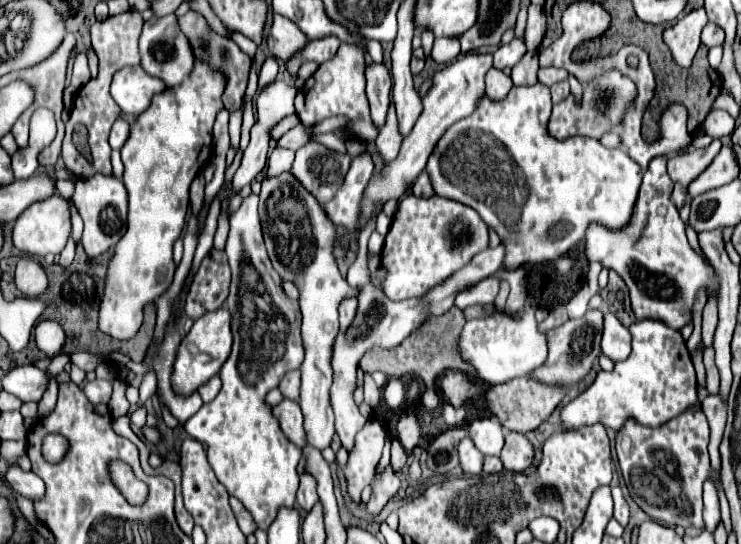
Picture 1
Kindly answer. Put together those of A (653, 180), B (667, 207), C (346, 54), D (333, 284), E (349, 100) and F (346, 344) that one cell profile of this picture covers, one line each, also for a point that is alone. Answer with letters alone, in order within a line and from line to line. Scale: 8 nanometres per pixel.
A B
C E
D
F

